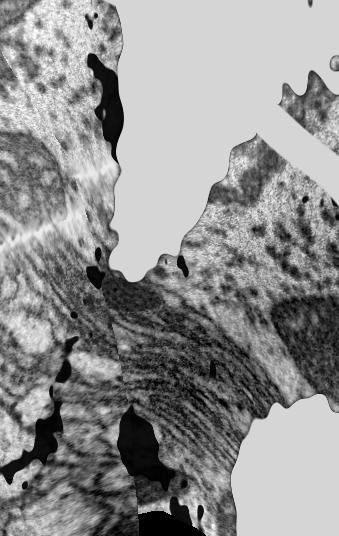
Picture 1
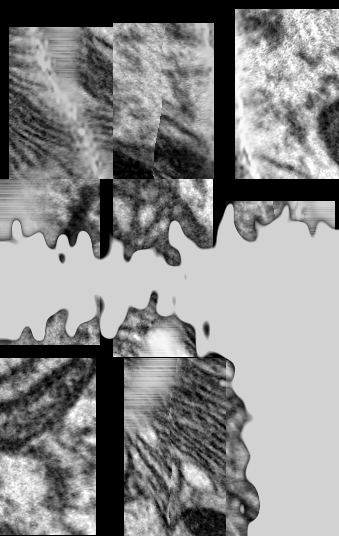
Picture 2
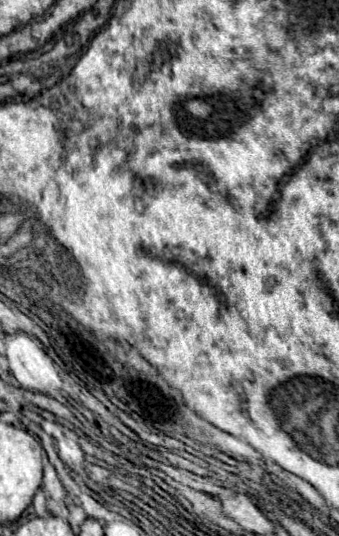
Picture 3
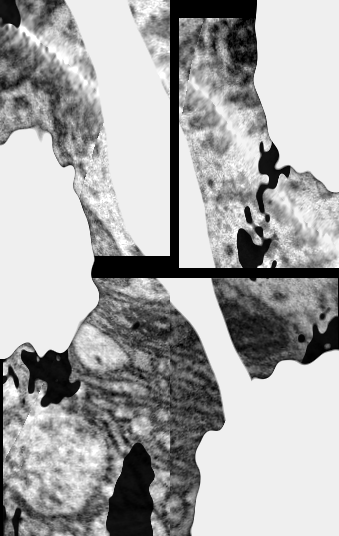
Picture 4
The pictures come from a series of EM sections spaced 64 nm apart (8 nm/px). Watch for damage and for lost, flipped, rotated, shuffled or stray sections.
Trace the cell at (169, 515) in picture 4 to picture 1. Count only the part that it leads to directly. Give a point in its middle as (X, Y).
(121, 477)

